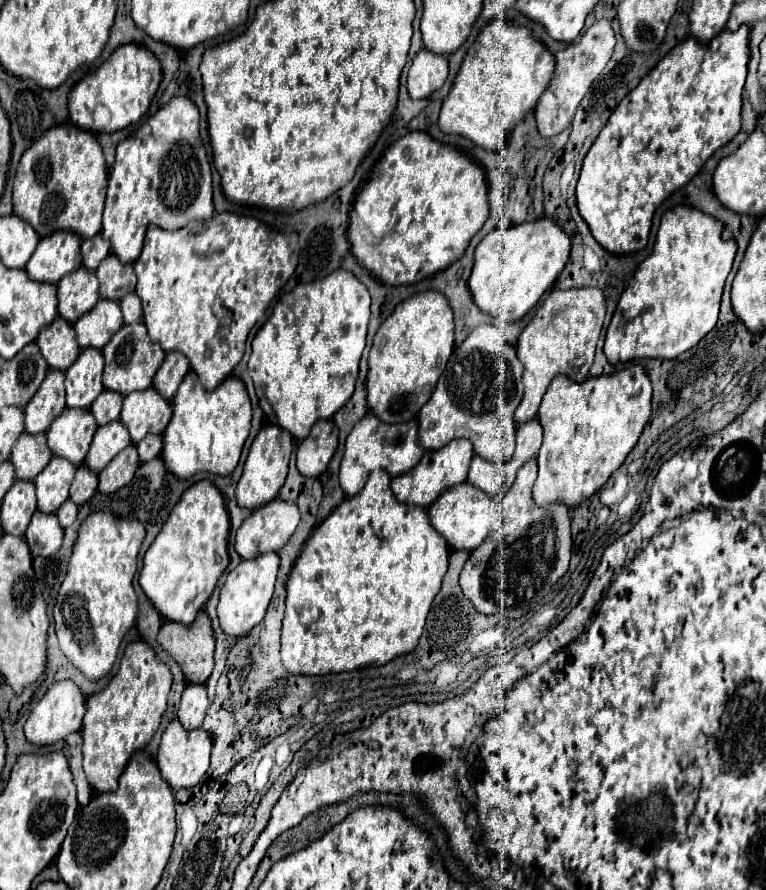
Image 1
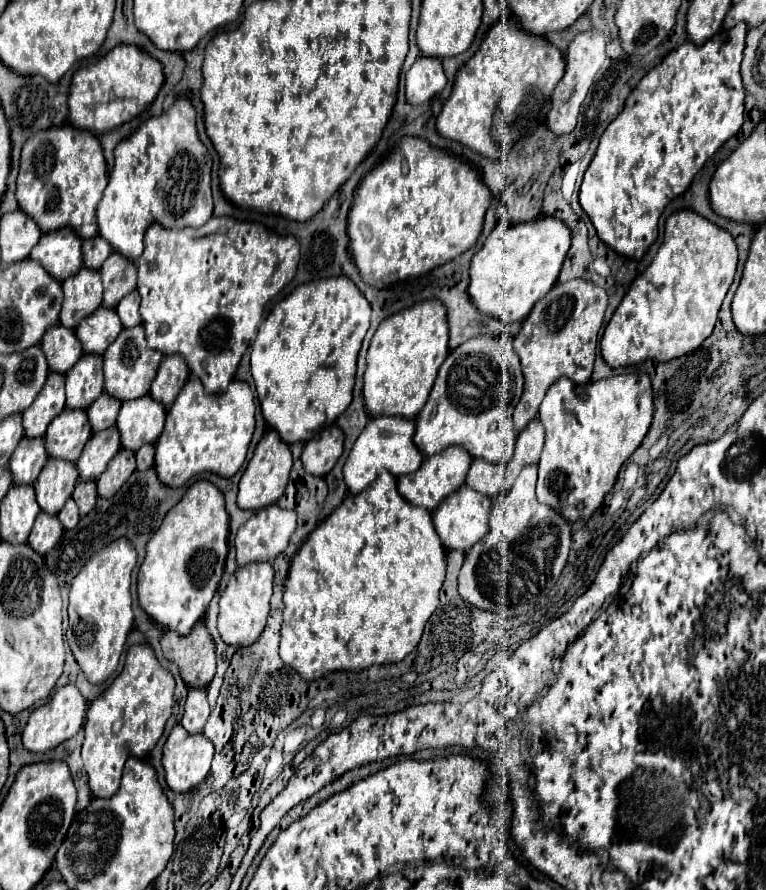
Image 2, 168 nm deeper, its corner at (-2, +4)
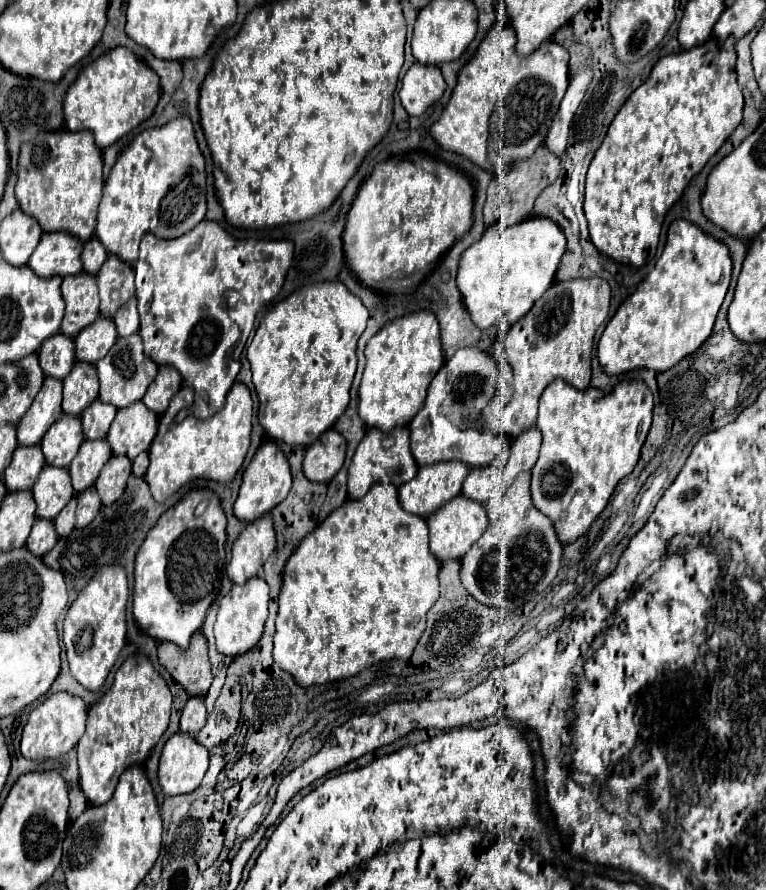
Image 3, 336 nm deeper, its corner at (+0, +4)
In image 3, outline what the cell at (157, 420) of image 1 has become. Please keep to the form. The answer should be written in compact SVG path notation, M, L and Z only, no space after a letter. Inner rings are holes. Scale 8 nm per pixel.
M134 402L128 408L118 410L110 430L108 444L114 454L128 456L134 460L140 452L148 450L158 432L158 416L144 406L144 402Z

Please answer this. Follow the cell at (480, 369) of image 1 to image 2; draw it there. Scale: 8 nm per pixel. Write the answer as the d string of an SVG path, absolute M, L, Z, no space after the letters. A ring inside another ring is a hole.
M474 336L466 340L452 350L440 366L428 402L416 418L416 448L432 456L448 446L462 446L474 458L506 464L514 452L516 432L512 412L522 396L522 384L520 360L512 348L502 346L494 336Z

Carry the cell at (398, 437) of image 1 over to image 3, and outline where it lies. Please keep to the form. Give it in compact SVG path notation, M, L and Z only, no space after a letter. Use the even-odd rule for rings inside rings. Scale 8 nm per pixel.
M368 428L366 436L358 444L350 468L348 468L348 496L350 498L362 498L370 484L378 480L390 480L392 484L400 486L404 482L410 482L418 472L418 464L410 454L410 430L408 428L394 428L390 432L380 432L378 428Z

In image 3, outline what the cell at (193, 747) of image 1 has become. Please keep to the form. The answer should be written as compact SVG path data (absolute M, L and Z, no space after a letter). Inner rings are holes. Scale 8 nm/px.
M176 732L164 744L158 782L168 796L196 790L208 770L208 750L192 736Z

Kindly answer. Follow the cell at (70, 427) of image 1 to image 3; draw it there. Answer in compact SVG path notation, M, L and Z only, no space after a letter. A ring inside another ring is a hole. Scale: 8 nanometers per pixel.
M64 414L60 420L56 420L50 426L50 430L44 434L40 442L46 464L68 468L82 440L84 440L84 434L82 434L80 418Z

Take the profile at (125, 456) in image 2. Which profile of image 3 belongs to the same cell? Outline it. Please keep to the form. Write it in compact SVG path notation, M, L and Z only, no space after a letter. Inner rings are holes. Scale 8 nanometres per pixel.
M112 456L106 462L94 484L102 504L112 504L124 492L130 474L132 474L132 462L128 460L128 456Z

